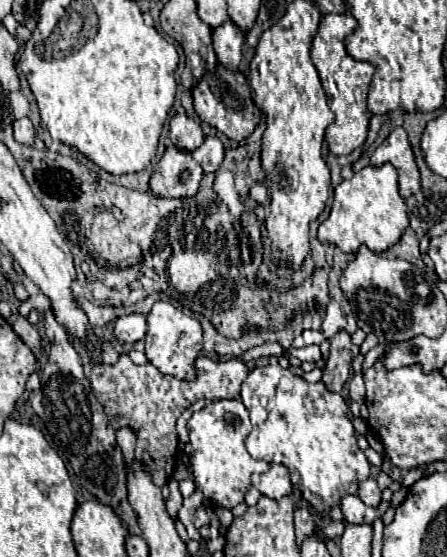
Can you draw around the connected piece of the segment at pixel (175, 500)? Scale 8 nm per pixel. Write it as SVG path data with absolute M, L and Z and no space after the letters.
M175 478L169 480L169 490L171 490L171 496L169 496L169 500L167 500L167 512L169 512L169 516L171 516L173 520L177 520L177 512L179 512L179 508L181 508L183 496L181 496L181 492L179 492L179 488L177 488L177 480L175 480Z

